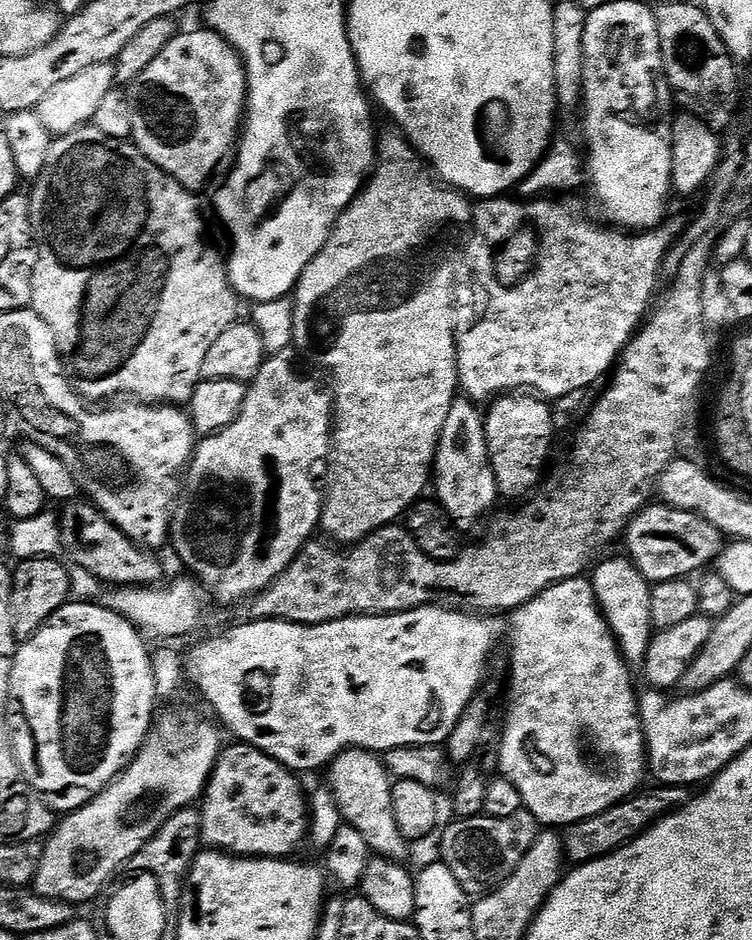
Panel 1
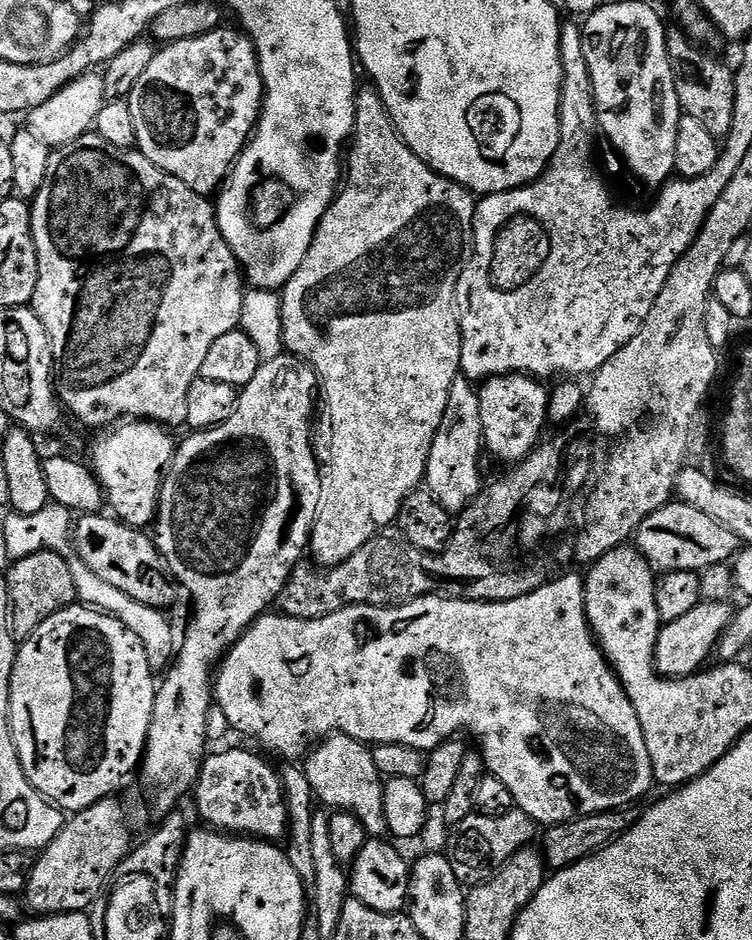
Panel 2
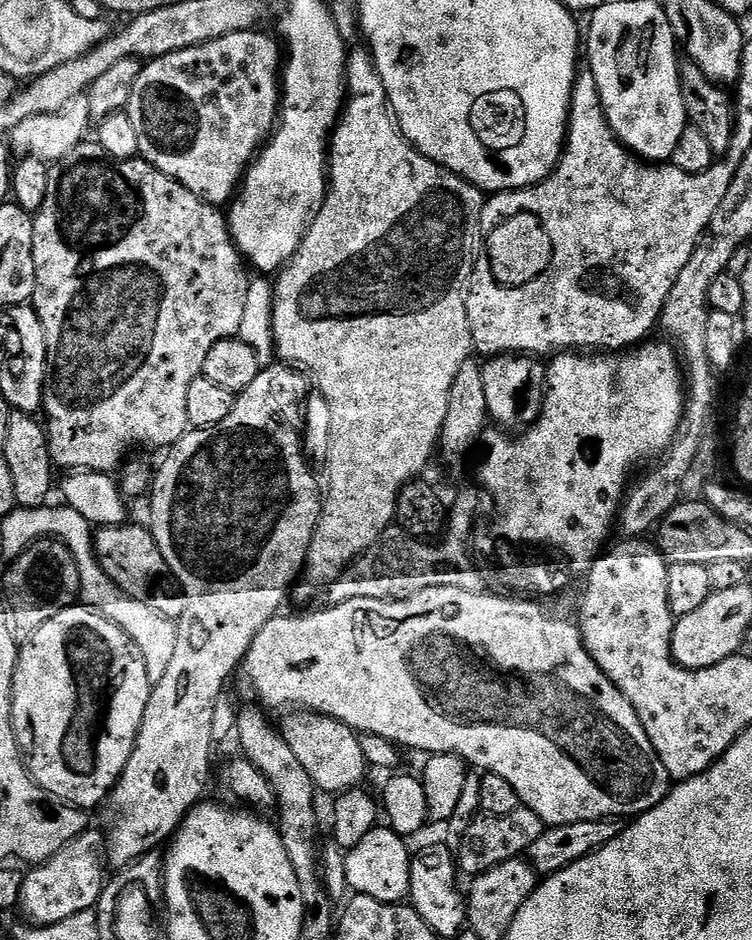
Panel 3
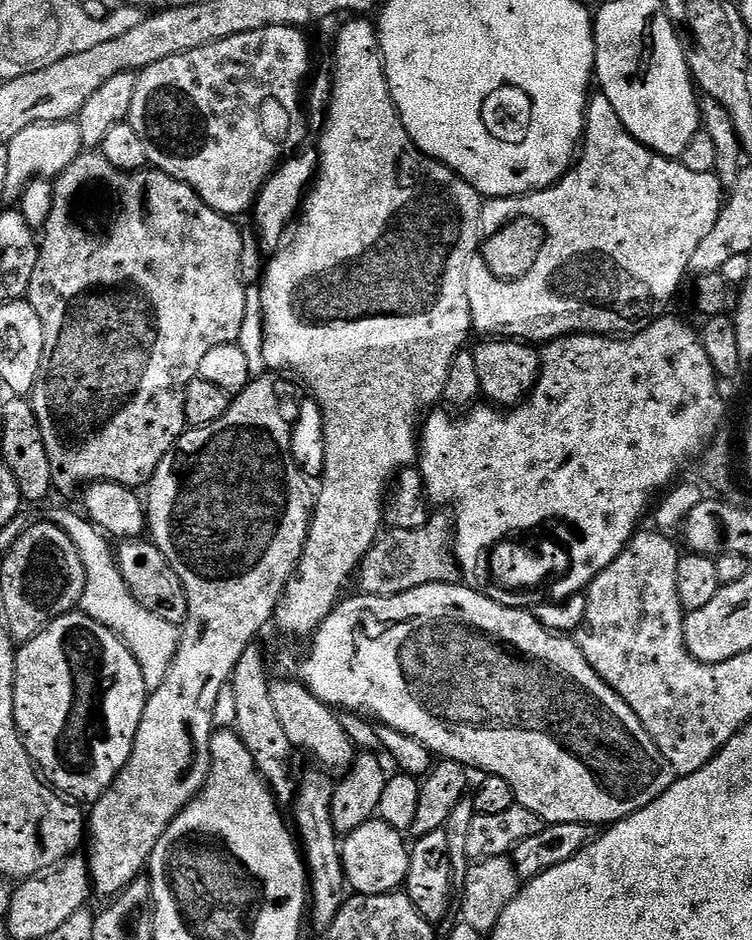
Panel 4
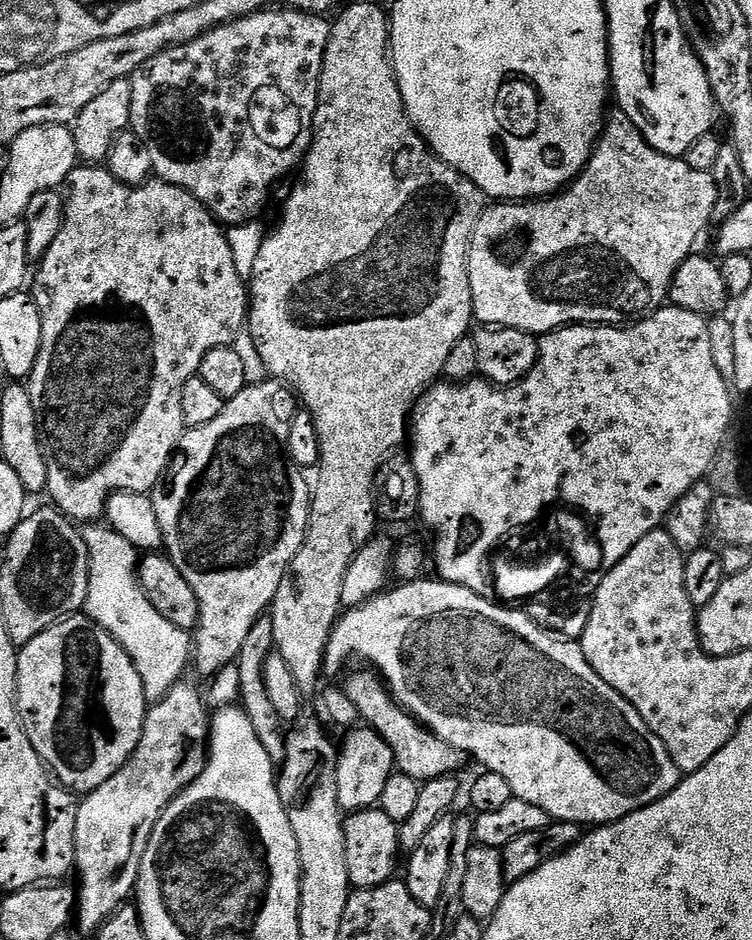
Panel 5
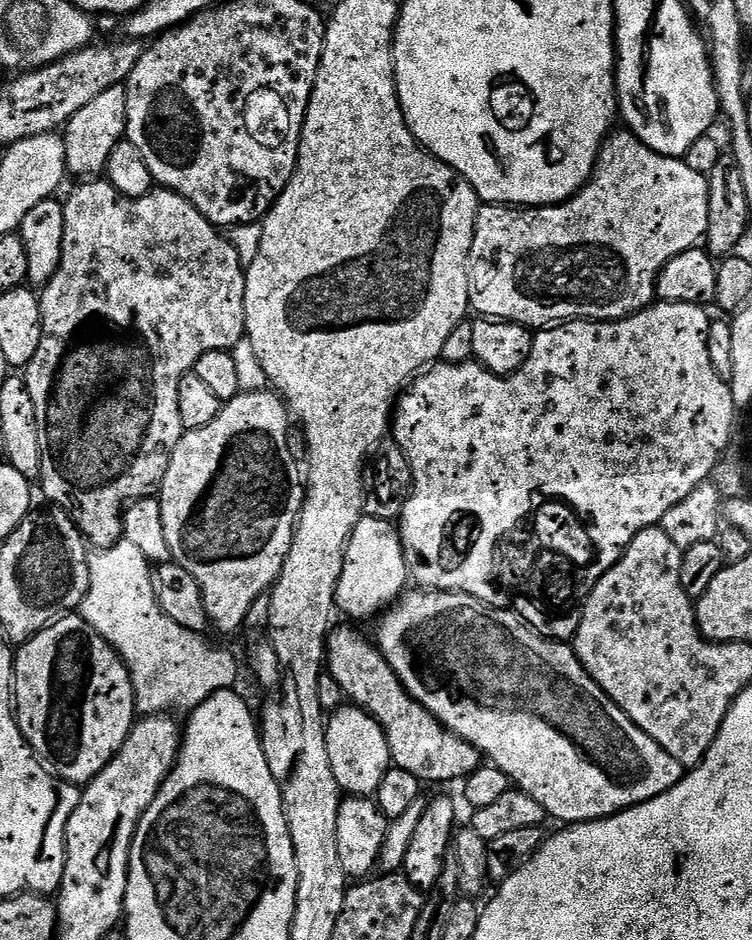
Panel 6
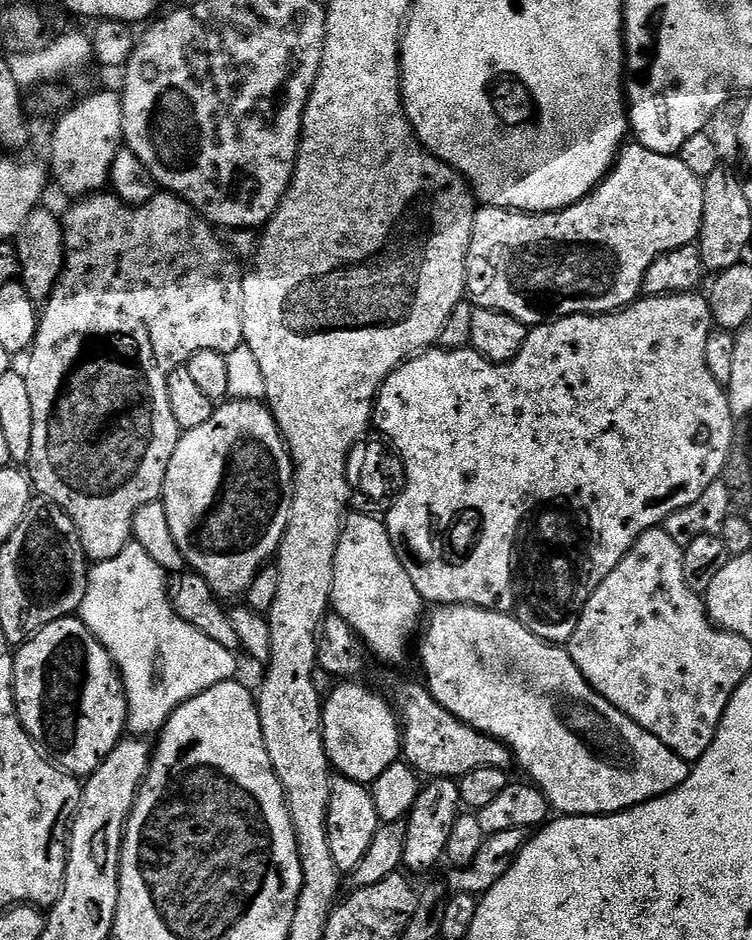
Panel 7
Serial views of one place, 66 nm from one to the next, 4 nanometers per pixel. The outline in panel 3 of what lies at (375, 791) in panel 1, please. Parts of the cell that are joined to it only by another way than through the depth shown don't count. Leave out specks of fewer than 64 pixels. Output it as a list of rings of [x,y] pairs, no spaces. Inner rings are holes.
[[[292,710],[282,723],[286,742],[294,750],[298,762],[306,769],[306,774],[316,783],[321,793],[343,794],[361,787],[364,775],[370,772],[366,758],[362,754],[360,736],[350,726],[338,722],[329,716],[320,716],[307,710]]]

